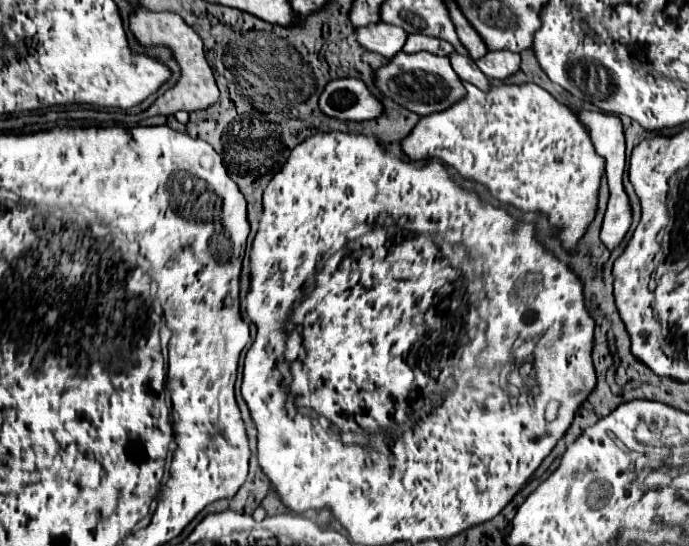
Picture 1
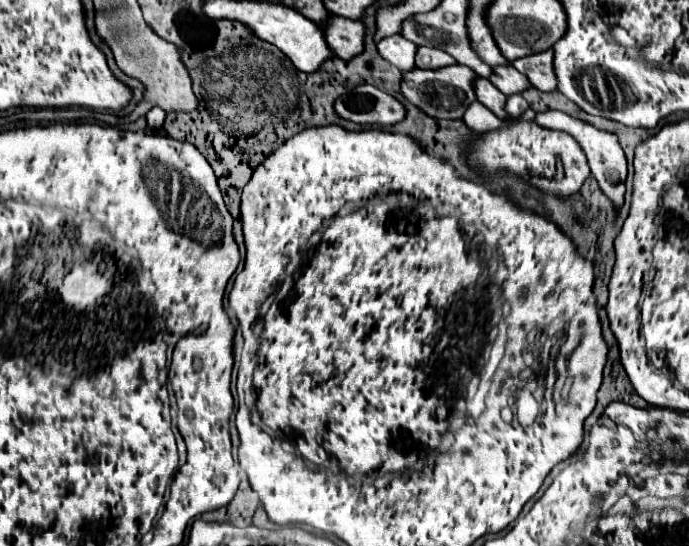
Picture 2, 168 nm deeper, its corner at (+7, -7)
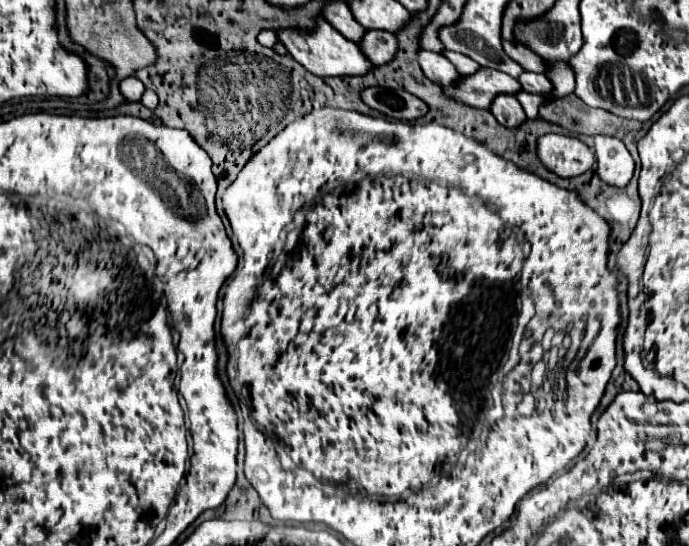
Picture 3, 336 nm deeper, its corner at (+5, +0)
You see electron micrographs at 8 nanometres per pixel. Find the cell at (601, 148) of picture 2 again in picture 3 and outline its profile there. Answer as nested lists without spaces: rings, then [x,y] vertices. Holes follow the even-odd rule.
[[[594,137],[594,151],[598,161],[598,175],[604,183],[614,187],[626,187],[634,173],[634,159],[616,137]]]

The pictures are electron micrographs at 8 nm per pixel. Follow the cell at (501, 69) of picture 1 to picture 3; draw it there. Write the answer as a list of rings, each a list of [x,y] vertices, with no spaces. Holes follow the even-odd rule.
[[[522,73],[518,77],[518,81],[522,83],[524,91],[528,91],[528,93],[542,95],[544,101],[552,101],[554,99],[554,95],[552,95],[554,85],[550,83],[550,79],[546,75],[542,75],[542,73]]]

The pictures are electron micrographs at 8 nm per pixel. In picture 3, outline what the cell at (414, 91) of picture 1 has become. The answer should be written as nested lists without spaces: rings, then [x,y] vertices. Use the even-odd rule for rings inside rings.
[[[482,67],[474,75],[462,77],[458,85],[444,89],[448,97],[478,109],[490,109],[494,97],[502,93],[516,95],[520,91],[522,91],[522,85],[518,85],[518,79],[494,69],[486,69],[486,67]]]

